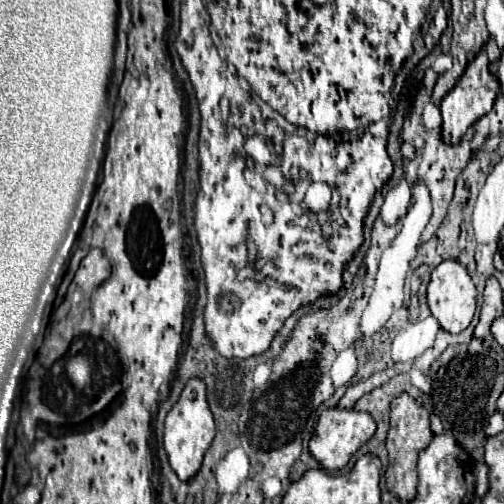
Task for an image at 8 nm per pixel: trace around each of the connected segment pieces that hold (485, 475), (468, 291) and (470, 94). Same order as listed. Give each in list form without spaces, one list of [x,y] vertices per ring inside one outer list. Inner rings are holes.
[[[481,461],[475,471],[477,471],[475,473],[475,493],[479,497],[485,497],[487,489],[489,489],[489,467],[487,467],[487,463]]]
[[[443,261],[441,265],[437,265],[427,287],[427,303],[429,303],[431,315],[439,321],[443,331],[455,335],[455,333],[461,333],[465,327],[469,327],[473,313],[477,309],[477,291],[465,267],[459,265],[457,261]]]
[[[489,39],[483,49],[477,53],[477,57],[467,65],[455,87],[443,97],[443,141],[447,143],[459,143],[465,131],[481,117],[489,107],[493,105],[493,99],[499,93],[499,81],[497,77],[489,71],[489,63],[497,61],[497,55],[501,55],[501,49],[497,47],[495,39]]]

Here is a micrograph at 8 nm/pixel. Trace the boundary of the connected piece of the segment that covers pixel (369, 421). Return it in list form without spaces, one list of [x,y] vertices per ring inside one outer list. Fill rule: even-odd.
[[[339,407],[325,409],[321,413],[317,429],[309,441],[309,451],[325,469],[339,471],[349,463],[351,455],[375,435],[375,429],[377,429],[377,425],[369,413],[355,411],[355,409],[339,409]]]

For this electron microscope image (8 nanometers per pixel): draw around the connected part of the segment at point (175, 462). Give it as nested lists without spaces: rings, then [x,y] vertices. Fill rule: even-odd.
[[[191,379],[165,419],[165,451],[171,469],[177,473],[181,481],[191,481],[197,475],[197,471],[201,469],[203,455],[209,449],[213,437],[215,437],[215,423],[205,399],[205,383],[201,379]]]

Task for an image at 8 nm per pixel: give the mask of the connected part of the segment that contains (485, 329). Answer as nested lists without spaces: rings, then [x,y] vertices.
[[[489,277],[483,291],[483,305],[479,313],[479,323],[475,327],[475,339],[485,341],[491,335],[489,327],[491,327],[491,321],[497,319],[497,315],[503,315],[503,291],[497,279]]]

